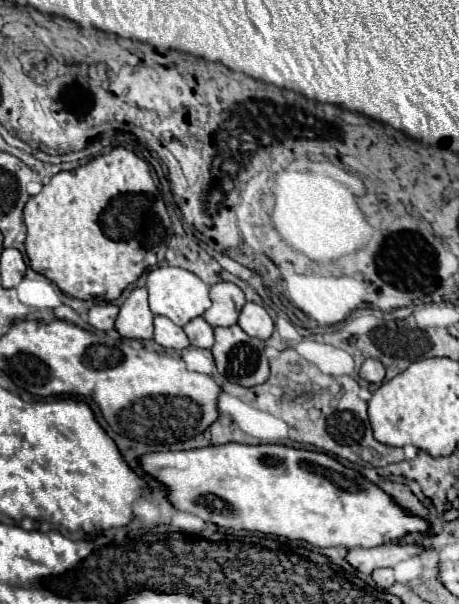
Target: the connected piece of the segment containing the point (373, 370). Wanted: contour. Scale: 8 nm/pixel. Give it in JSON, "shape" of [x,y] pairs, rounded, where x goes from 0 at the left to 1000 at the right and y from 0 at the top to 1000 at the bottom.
{"shape":[[[815,593],[793,596],[793,603],[784,609],[784,626],[802,629],[802,632],[815,632],[815,636],[828,636],[837,629],[837,619],[841,619],[837,603],[828,596],[815,596]]]}

